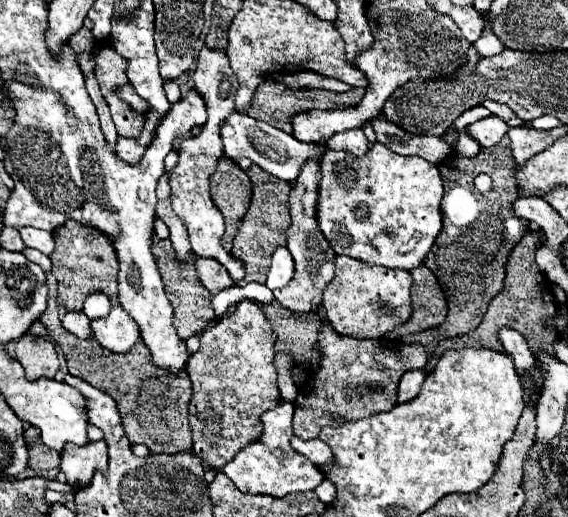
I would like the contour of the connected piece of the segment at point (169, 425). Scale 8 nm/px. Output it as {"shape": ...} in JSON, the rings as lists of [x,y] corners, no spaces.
{"shape":[[[46,273],[48,285],[48,309],[40,315],[50,337],[56,345],[64,351],[68,373],[82,377],[92,387],[108,393],[122,417],[124,431],[130,443],[142,443],[150,449],[152,455],[156,453],[190,453],[192,451],[192,429],[188,423],[188,405],[192,385],[188,379],[188,371],[182,369],[180,373],[170,373],[168,369],[156,367],[152,363],[152,355],[146,349],[146,343],[138,341],[134,349],[126,355],[118,355],[112,351],[104,351],[98,341],[94,339],[78,339],[76,335],[68,333],[58,317],[58,285],[52,273]]]}

